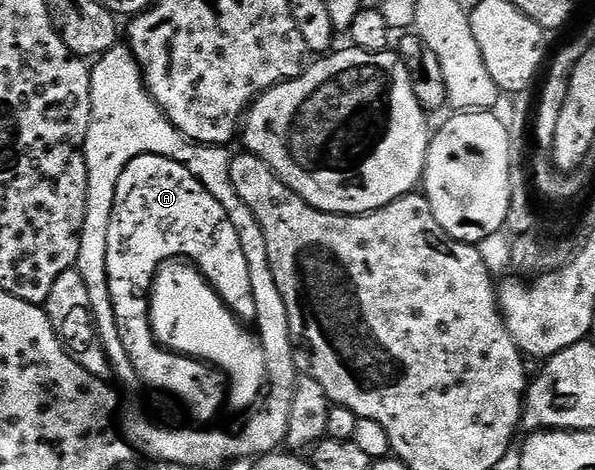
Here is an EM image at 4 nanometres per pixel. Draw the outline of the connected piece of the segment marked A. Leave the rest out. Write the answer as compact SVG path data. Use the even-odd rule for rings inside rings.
M148 154L145 158L133 160L133 166L125 170L125 178L121 178L121 190L117 190L117 210L113 210L113 230L109 230L109 243L105 245L105 270L109 273L109 282L113 282L113 302L117 302L117 322L121 322L121 338L125 338L125 346L129 346L129 354L133 354L133 362L137 362L135 370L141 370L149 382L157 382L157 386L165 386L165 390L173 390L173 394L181 394L185 402L193 402L194 411L205 418L213 417L227 396L227 390L217 382L217 374L209 374L202 366L192 362L181 362L181 358L169 358L169 354L161 354L157 346L153 346L153 338L149 338L149 330L145 330L145 286L149 286L149 274L153 274L153 262L157 258L165 258L165 254L193 254L193 258L201 258L201 266L209 270L209 278L221 286L221 294L241 310L241 314L249 314L249 274L245 274L245 258L241 258L242 246L237 246L239 232L233 234L233 226L225 222L225 214L221 214L223 204L217 206L189 173L181 170L183 164L173 166L173 162L161 162L158 154ZM197 378L197 386L205 390L202 394L193 391L193 381Z

